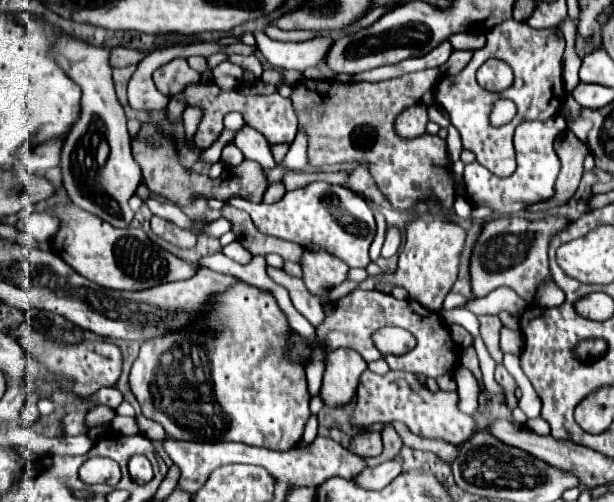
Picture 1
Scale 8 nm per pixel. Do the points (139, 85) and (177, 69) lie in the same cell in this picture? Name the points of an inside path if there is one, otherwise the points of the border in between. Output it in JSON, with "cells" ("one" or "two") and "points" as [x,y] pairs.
{"cells":"two","points":[[170,98],[163,95],[155,87],[152,74],[155,72],[155,69],[170,63],[173,59],[185,58],[187,60]]}

